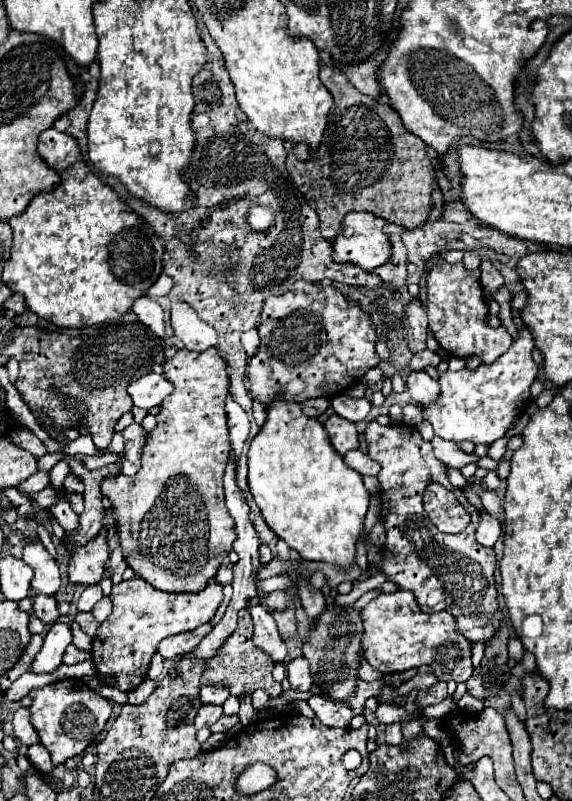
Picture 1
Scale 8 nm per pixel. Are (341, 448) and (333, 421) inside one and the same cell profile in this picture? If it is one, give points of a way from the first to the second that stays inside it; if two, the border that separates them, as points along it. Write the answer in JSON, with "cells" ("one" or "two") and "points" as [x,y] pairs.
{"cells":"one","points":[[338,446],[340,438]]}

